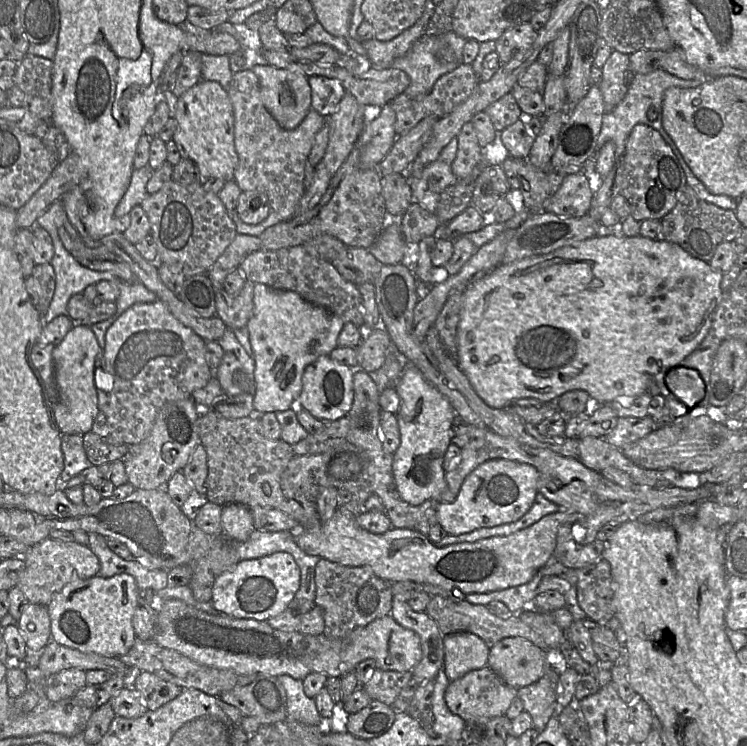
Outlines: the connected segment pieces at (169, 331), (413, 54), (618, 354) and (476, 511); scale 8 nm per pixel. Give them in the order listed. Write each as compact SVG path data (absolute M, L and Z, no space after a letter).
M159 299L130 306L105 334L103 369L113 376L113 387L110 391L97 389L98 413L91 431L113 445L134 445L143 441L151 432L159 410L166 403L192 398L192 393L206 386L213 376L205 358L205 343L191 328L178 321Z
M453 31L446 33L446 43L454 52L455 60L443 64L436 58L439 37L424 34L402 57L396 58L391 68L405 72L410 84L404 93L410 98L423 96L431 91L436 81L446 73L455 70L463 63L462 53L466 39Z
M619 232L608 236L595 236L548 254L500 264L463 292L457 325L456 362L476 393L492 408L503 409L513 406L520 399L527 398L535 398L542 402L557 401L562 394L571 390L585 390L590 395L593 405L602 405L617 397L634 397L646 393L653 382L661 390L661 396L666 396L671 393L665 383L667 372L680 366L681 362L698 348L711 328L723 297L724 291L721 288L723 276L722 271L715 270L709 263L692 257L676 243L652 240L640 235L627 237Z
M505 459L488 460L465 478L453 502L435 506L438 522L453 536L515 522L531 508L538 493L538 480L539 473L532 465Z

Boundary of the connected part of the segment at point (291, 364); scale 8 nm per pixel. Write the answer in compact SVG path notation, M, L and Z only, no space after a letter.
M256 283L253 290L253 313L246 325L254 360L256 391L253 408L260 413L275 413L295 407L306 366L321 355L329 356L336 348L343 325L340 317L306 301L296 292Z

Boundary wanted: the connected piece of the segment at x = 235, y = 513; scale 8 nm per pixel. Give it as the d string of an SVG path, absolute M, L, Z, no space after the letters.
M239 503L226 504L221 514L222 535L229 541L246 541L255 530L251 511Z

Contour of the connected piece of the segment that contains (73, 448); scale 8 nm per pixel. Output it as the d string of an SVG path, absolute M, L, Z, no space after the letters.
M62 435L62 451L64 455L64 469L61 473L61 484L66 483L73 477L93 466L87 457L83 435Z

